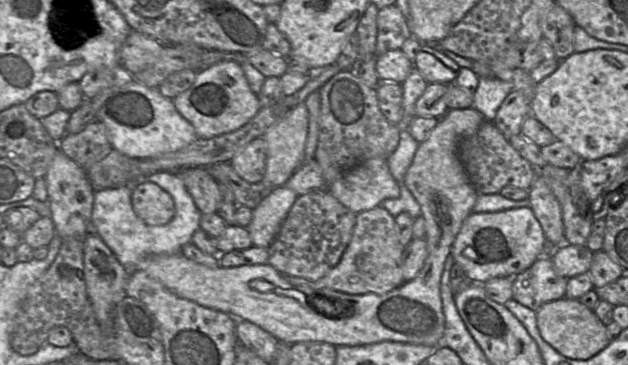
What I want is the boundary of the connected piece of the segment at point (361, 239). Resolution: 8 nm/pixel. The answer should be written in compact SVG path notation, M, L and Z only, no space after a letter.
M381 205L356 214L349 244L340 261L325 276L310 281L303 277L282 274L292 285L311 288L329 288L347 294L384 294L405 283L402 273L402 255L405 247L400 243L395 218Z

